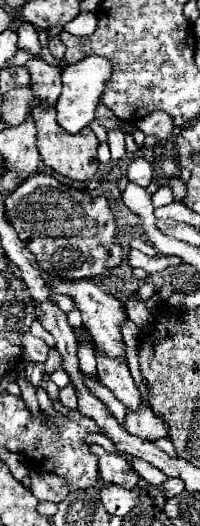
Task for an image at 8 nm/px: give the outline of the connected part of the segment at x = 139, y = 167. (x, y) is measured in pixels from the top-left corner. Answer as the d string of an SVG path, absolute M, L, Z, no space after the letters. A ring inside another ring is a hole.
M143 156L133 160L129 170L127 170L127 178L139 186L149 186L153 180L153 166L151 162L147 162Z

